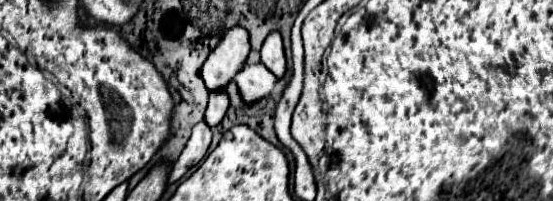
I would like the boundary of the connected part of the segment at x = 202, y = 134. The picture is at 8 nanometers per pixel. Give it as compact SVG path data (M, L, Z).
M201 120L201 122L197 122L193 126L191 136L189 136L181 156L177 158L177 162L175 162L175 166L173 166L171 174L169 174L169 184L179 180L191 166L199 164L201 158L205 156L207 148L209 148L209 144L211 144L211 128L207 126L205 120Z

